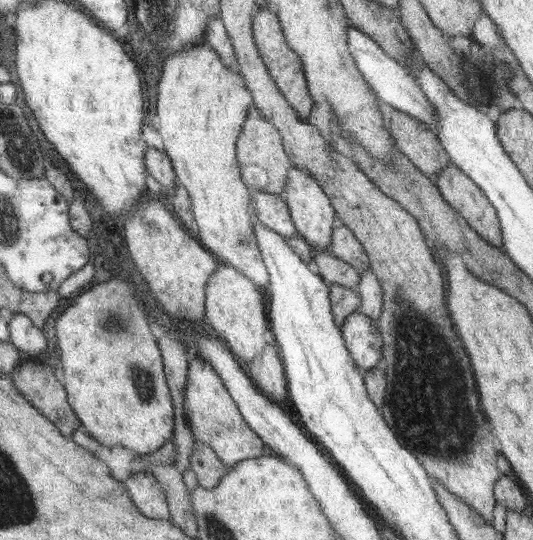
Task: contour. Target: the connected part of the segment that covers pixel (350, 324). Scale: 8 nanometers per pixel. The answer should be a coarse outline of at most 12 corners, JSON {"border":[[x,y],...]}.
{"border":[[352,313],[340,333],[352,363],[382,367],[384,341],[372,319]]}

